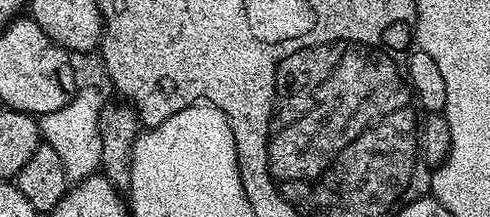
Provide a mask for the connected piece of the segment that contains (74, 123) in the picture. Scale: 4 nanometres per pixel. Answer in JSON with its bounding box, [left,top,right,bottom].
[39,85,106,182]

